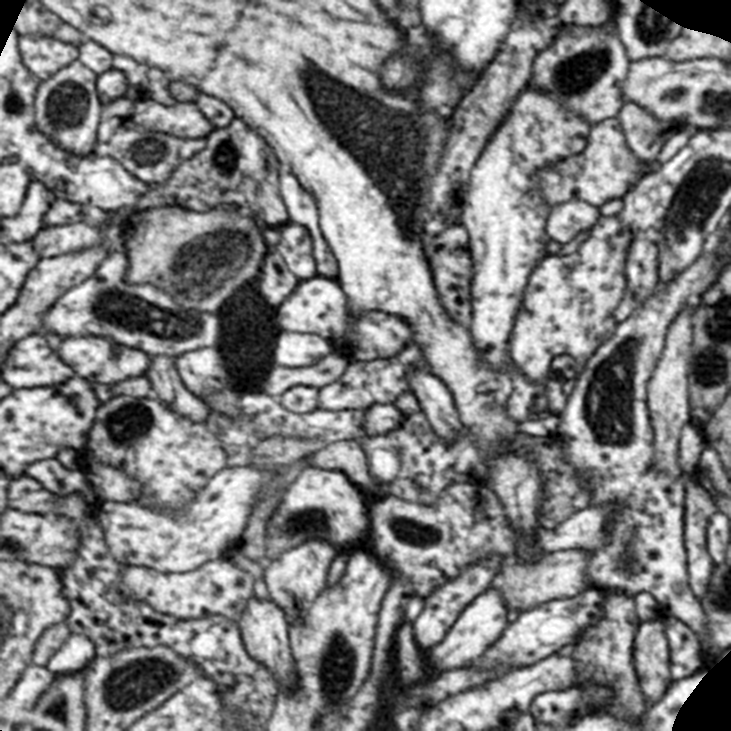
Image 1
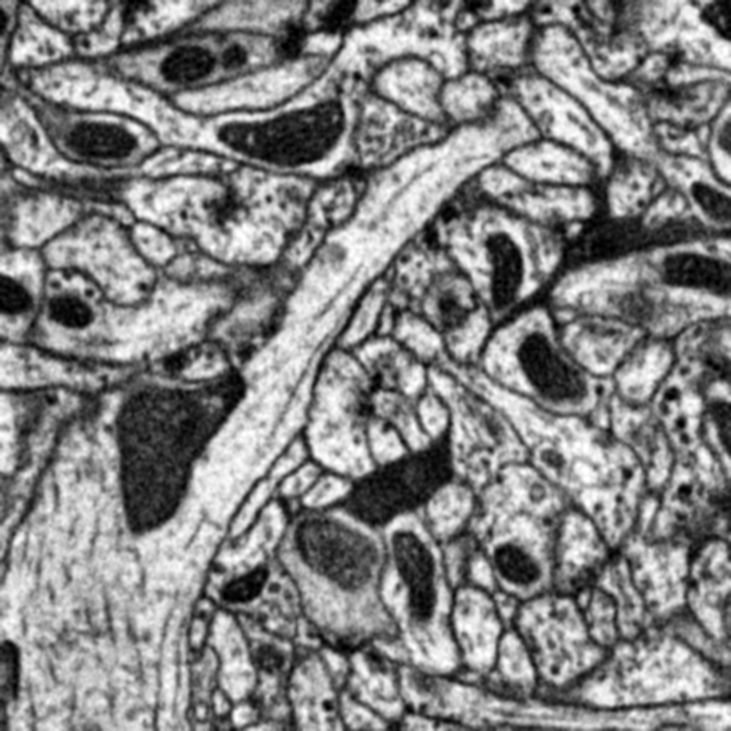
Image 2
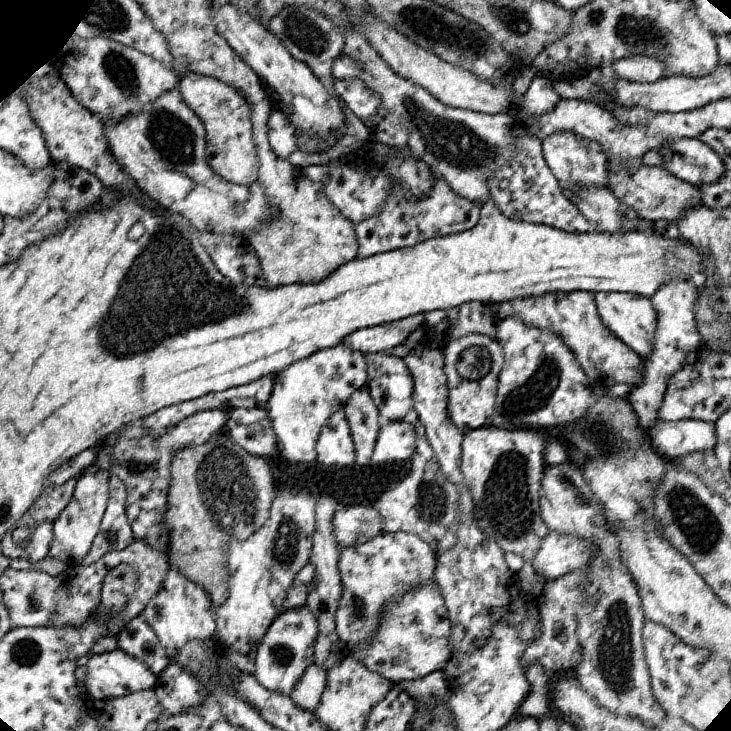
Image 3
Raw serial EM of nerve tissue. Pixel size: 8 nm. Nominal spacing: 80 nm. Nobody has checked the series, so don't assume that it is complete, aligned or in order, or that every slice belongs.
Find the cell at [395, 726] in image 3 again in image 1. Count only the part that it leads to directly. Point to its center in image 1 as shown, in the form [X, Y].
[61, 481]

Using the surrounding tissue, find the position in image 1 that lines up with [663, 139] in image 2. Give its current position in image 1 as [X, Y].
[456, 730]

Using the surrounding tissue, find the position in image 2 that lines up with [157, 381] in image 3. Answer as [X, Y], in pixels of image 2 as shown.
[213, 508]

